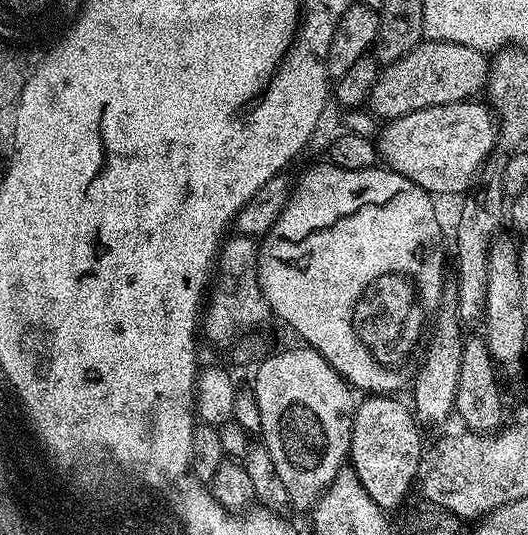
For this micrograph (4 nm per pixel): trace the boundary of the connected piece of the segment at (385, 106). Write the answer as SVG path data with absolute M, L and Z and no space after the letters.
M423 39L410 54L398 58L381 71L380 77L374 82L372 93L366 101L367 107L372 107L376 116L381 116L381 121L397 120L414 110L426 110L430 106L446 106L447 104L463 104L481 95L482 89L488 82L489 57L485 53L474 50L470 46L458 46L454 42L445 40Z

